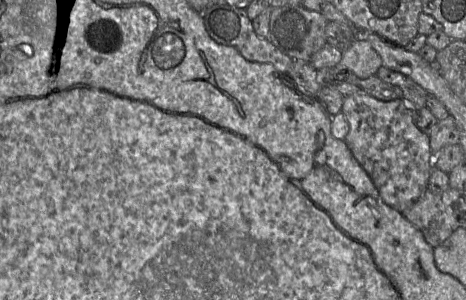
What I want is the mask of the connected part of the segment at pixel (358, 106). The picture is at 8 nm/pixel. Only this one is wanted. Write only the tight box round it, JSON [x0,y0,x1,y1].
[341,94,434,213]

